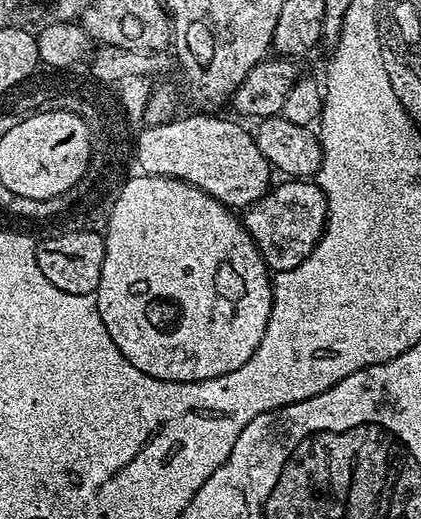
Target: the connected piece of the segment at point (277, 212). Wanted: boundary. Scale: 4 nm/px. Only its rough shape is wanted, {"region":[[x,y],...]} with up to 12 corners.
{"region":[[284,180],[243,211],[269,271],[298,268],[328,222],[315,181]]}

